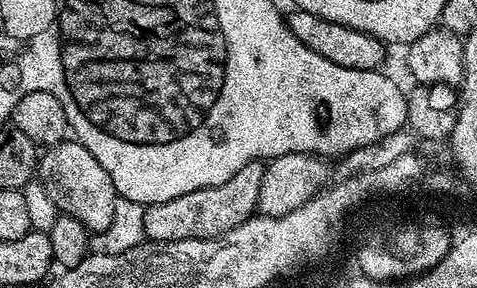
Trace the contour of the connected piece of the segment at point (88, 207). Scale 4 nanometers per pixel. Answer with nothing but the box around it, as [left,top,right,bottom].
[37,141,117,233]

